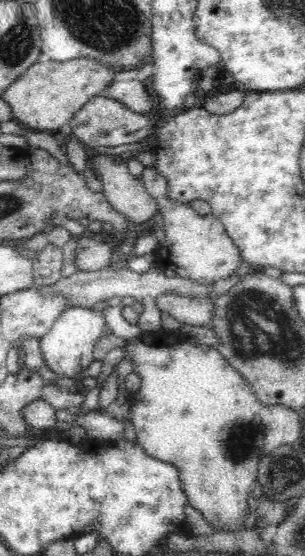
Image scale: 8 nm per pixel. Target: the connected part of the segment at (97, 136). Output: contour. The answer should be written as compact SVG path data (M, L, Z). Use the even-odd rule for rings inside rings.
M103 95L92 97L90 101L73 117L65 130L73 132L88 149L95 147L117 147L144 141L153 133L152 117L137 114L120 102Z

